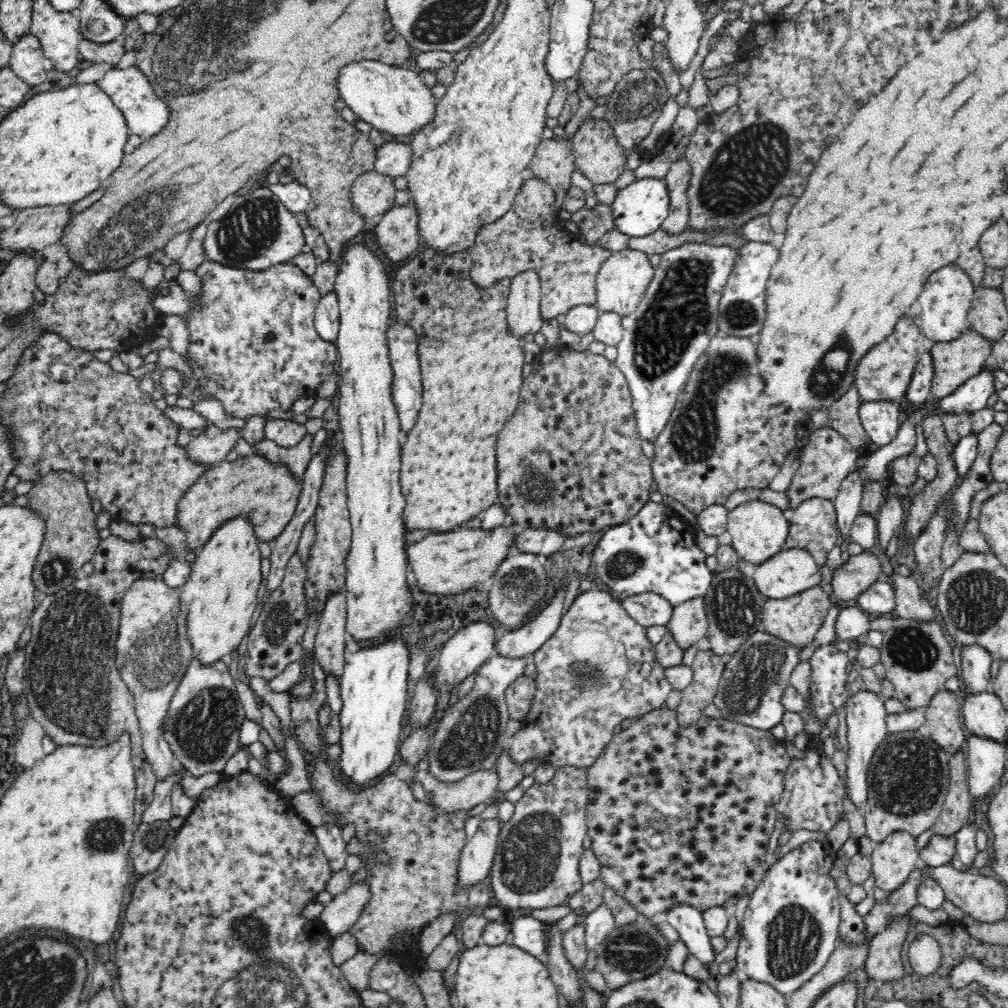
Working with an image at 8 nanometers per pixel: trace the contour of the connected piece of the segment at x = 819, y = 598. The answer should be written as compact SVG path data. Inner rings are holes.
M816 586L788 598L767 599L762 608L761 620L758 623L764 625L766 633L780 637L790 645L804 648L814 640L831 607L832 602L828 592L820 586Z

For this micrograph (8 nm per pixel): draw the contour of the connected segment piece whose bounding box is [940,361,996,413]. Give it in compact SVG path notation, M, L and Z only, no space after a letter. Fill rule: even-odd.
M992 361L964 384L961 384L952 395L940 399L941 412L973 413L983 409L987 400L994 394L994 377L992 372L996 366Z

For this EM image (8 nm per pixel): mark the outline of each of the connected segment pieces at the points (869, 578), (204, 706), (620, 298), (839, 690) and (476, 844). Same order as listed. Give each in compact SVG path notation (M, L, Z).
M865 550L858 556L850 556L850 559L834 572L832 587L838 599L858 599L872 584L888 579L882 570L882 562L870 551Z
M193 657L183 680L170 700L168 714L162 724L164 740L170 745L179 766L184 767L184 770L192 777L199 777L206 773L222 774L228 760L240 748L239 732L246 719L246 713L244 713L244 707L234 685L234 680L230 676L224 660L220 659L212 664L202 665L200 660Z
M626 247L624 250L612 252L602 263L596 276L596 306L598 311L612 311L620 318L628 316L644 296L654 276L654 266L648 259L648 254Z
M834 642L830 645L822 645L818 647L809 660L811 664L812 684L810 693L812 698L809 699L812 705L812 713L822 723L826 723L826 719L837 710L846 704L851 696L850 685L846 685L848 657L846 652L841 652L836 649Z
M498 817L484 819L476 835L468 837L458 860L460 887L469 887L490 877L502 826Z

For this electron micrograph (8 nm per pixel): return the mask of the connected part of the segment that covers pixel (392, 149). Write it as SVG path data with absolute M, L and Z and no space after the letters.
M388 138L380 148L377 148L373 170L391 177L405 176L412 166L412 146L398 144Z

